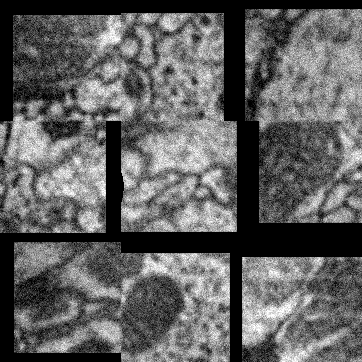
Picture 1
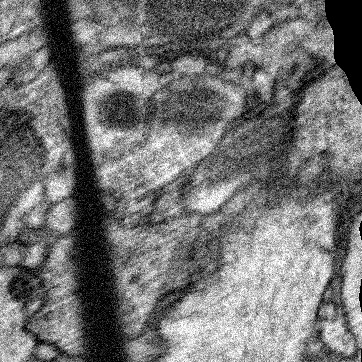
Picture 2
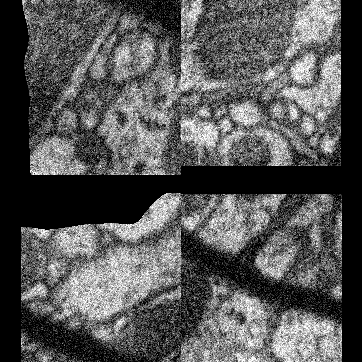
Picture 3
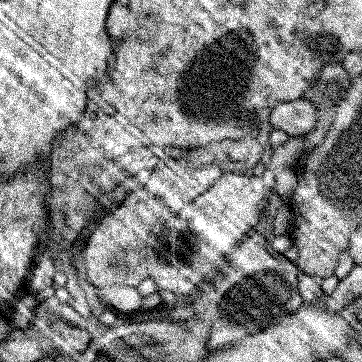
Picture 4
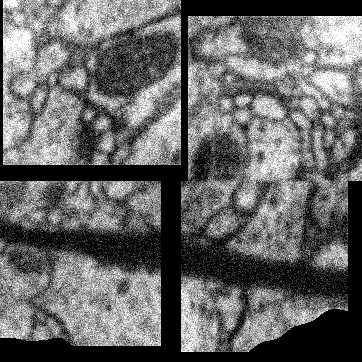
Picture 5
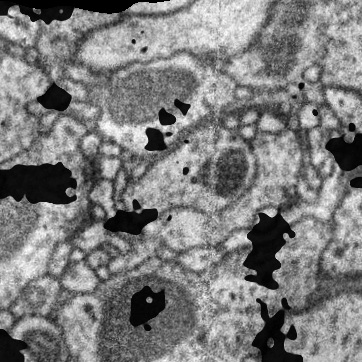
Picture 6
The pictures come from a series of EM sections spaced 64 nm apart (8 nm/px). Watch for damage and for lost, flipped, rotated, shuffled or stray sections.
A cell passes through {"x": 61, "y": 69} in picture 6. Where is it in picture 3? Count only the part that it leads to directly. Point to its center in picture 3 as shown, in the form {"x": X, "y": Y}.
{"x": 73, "y": 241}

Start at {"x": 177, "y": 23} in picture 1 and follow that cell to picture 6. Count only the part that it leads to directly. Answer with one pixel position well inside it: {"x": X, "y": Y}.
{"x": 78, "y": 278}

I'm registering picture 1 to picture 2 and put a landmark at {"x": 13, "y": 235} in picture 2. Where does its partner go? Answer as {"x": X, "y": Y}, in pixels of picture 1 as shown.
{"x": 130, "y": 29}

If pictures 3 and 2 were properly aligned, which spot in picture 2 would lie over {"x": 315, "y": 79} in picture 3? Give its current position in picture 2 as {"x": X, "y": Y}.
{"x": 271, "y": 42}

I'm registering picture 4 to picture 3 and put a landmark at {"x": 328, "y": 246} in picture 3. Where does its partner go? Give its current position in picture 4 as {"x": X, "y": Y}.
{"x": 43, "y": 200}

